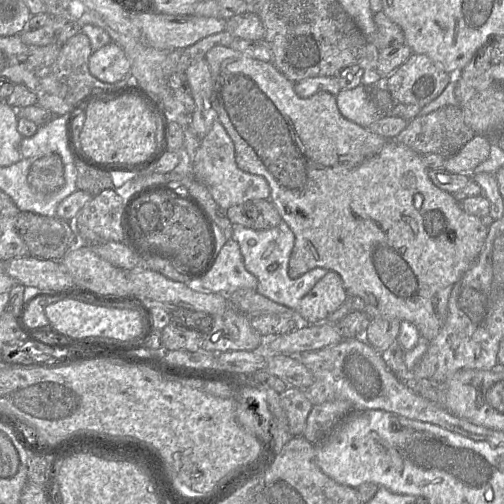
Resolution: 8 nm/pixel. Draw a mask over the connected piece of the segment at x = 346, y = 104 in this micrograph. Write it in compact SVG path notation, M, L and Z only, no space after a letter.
M362 84L352 89L341 89L336 95L336 103L340 113L349 121L367 128L380 118L368 89Z

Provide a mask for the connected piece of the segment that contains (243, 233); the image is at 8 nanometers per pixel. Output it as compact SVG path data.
M283 220L276 227L267 230L254 230L242 225L234 225L232 239L239 244L246 270L258 280L256 291L290 309L297 309L301 298L328 272L325 268L317 267L296 279L289 276L289 260L295 236Z

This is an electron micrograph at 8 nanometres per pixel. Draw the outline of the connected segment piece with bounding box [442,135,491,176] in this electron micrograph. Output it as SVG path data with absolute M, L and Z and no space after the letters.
M475 135L455 155L446 158L442 168L451 173L474 174L474 169L485 161L490 152L491 139Z

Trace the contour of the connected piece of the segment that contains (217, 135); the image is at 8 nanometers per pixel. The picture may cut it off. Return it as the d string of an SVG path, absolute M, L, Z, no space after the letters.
M219 120L201 140L193 161L193 175L207 186L213 199L225 210L249 200L270 199L270 187L266 179L244 172L237 166L234 143Z

